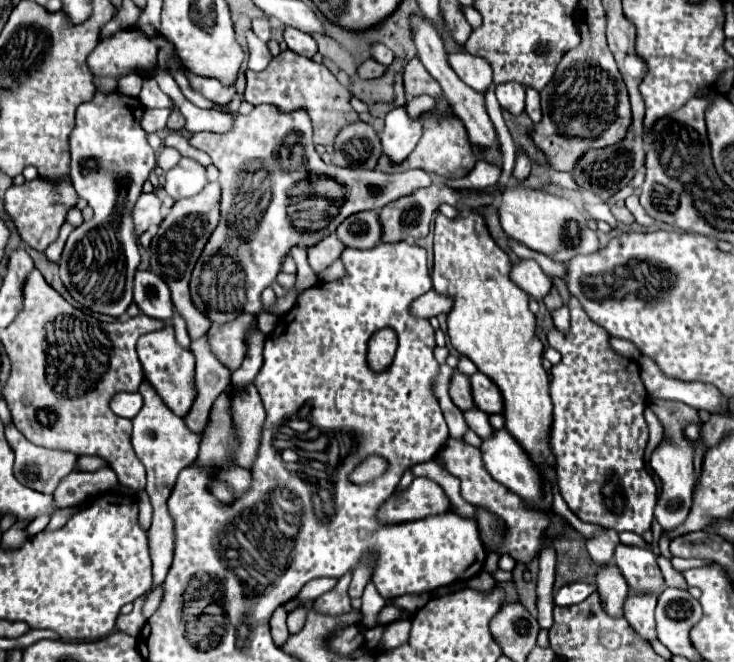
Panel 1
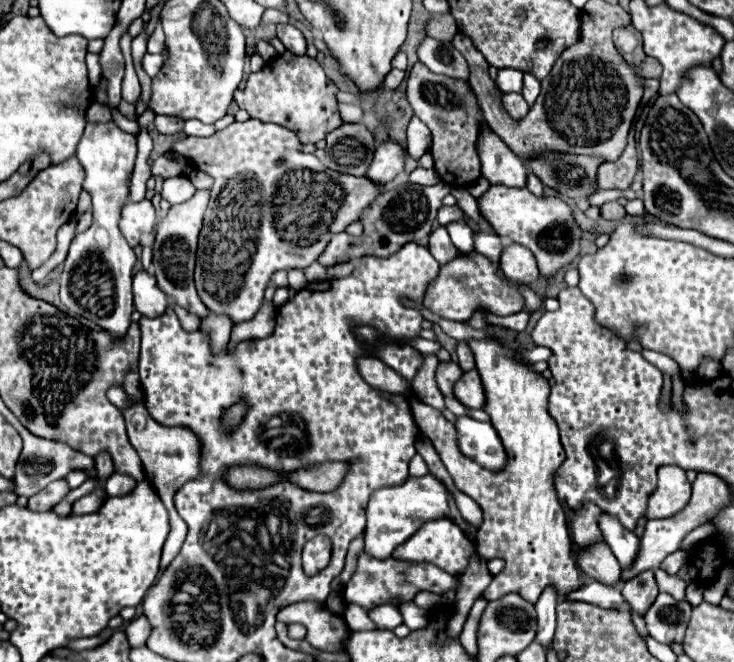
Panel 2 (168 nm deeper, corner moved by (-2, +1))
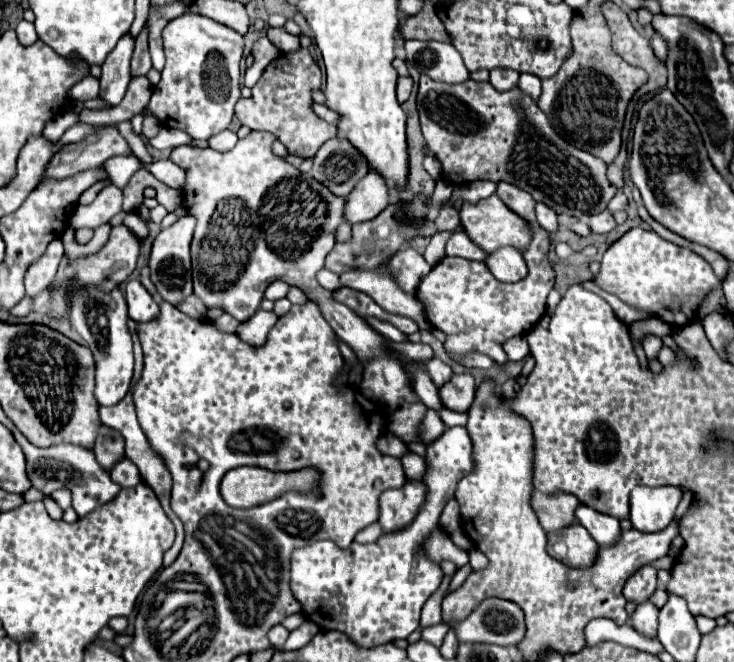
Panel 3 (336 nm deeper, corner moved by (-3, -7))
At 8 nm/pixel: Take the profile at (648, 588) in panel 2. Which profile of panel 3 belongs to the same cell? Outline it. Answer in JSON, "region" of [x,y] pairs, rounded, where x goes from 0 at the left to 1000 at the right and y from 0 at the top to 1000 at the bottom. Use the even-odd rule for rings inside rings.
{"region":[[[877,855],[850,885],[850,903],[866,912],[883,909],[891,894],[894,894],[894,858],[891,855]]]}

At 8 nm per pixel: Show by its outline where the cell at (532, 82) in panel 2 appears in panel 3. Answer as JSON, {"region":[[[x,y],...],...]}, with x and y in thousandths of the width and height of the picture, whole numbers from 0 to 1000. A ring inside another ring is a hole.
{"region":[[[708,112],[708,124],[706,133],[719,142],[725,151],[736,148],[736,118],[730,118],[728,112]]]}

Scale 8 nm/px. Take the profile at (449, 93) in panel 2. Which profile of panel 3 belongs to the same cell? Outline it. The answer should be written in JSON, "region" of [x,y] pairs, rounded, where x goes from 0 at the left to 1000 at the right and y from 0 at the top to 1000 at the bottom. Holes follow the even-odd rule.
{"region":[[[575,112],[567,157],[578,211],[586,230],[602,248],[602,269],[608,269],[621,281],[646,272],[670,272],[670,275],[689,272],[722,290],[728,302],[747,308],[757,323],[774,326],[787,326],[787,320],[815,323],[828,311],[831,299],[839,293],[839,281],[834,281],[826,269],[823,242],[801,230],[790,230],[787,224],[779,224],[771,211],[766,211],[752,196],[747,178],[730,160],[730,154],[722,151],[722,145],[714,145],[708,133],[698,139],[678,139],[676,133],[670,133],[668,124],[635,121],[629,127],[605,127]]]}

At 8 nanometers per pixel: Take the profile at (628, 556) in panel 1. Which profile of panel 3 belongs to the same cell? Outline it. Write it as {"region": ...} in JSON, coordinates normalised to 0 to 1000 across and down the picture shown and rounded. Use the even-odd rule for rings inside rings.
{"region":[[[790,764],[785,782],[820,828],[831,828],[845,816],[847,801],[845,801],[845,789],[837,779],[812,773],[809,767],[801,764]]]}

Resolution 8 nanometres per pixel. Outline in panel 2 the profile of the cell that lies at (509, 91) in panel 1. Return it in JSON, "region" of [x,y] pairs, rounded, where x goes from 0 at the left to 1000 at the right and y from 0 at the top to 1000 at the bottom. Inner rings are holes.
{"region":[[[683,103],[680,112],[677,112],[677,121],[674,121],[677,133],[683,139],[710,139],[713,133],[713,109],[707,106],[693,106],[693,103]]]}

